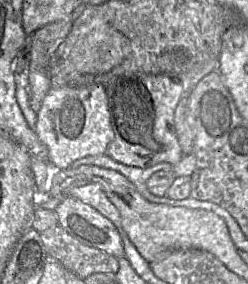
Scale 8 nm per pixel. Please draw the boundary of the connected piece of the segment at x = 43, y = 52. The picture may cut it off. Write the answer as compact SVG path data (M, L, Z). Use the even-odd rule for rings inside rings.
M73 19L57 21L36 30L29 35L31 46L28 54L28 77L30 103L38 113L43 101L53 88L49 65L59 45L69 35Z

